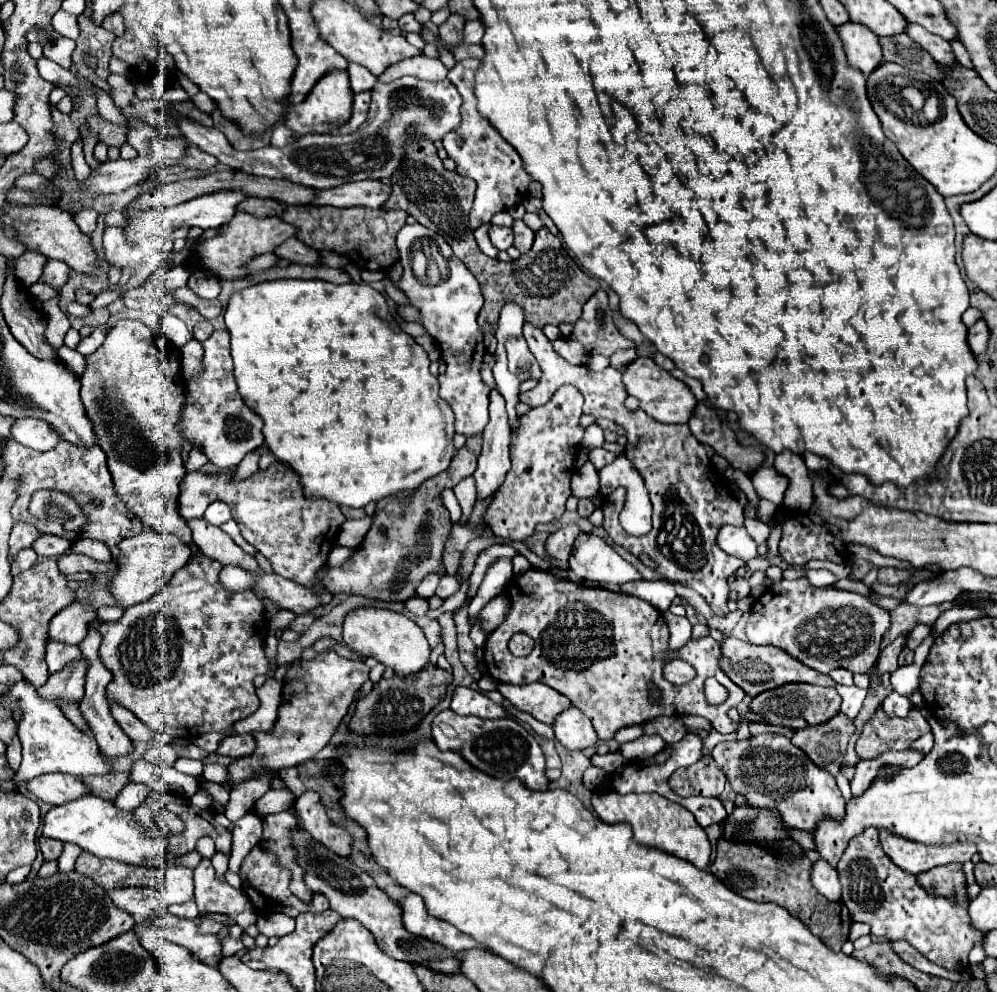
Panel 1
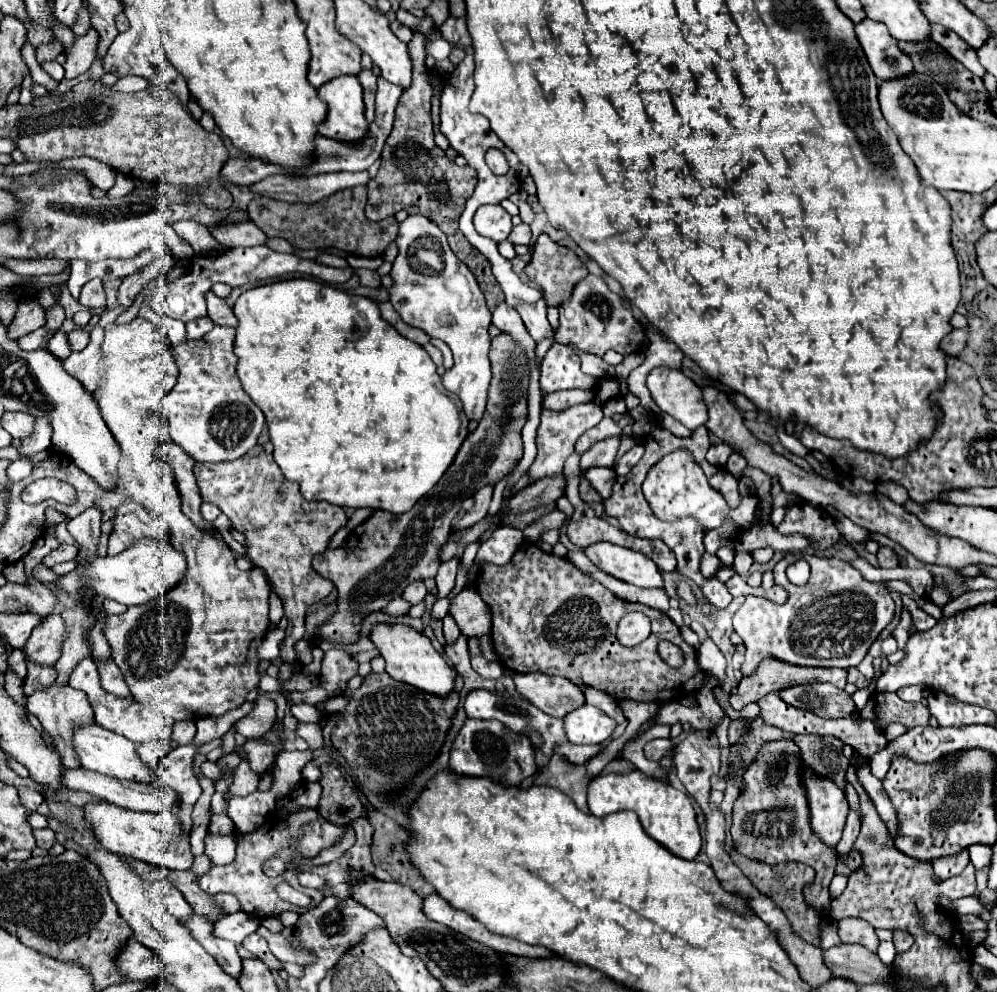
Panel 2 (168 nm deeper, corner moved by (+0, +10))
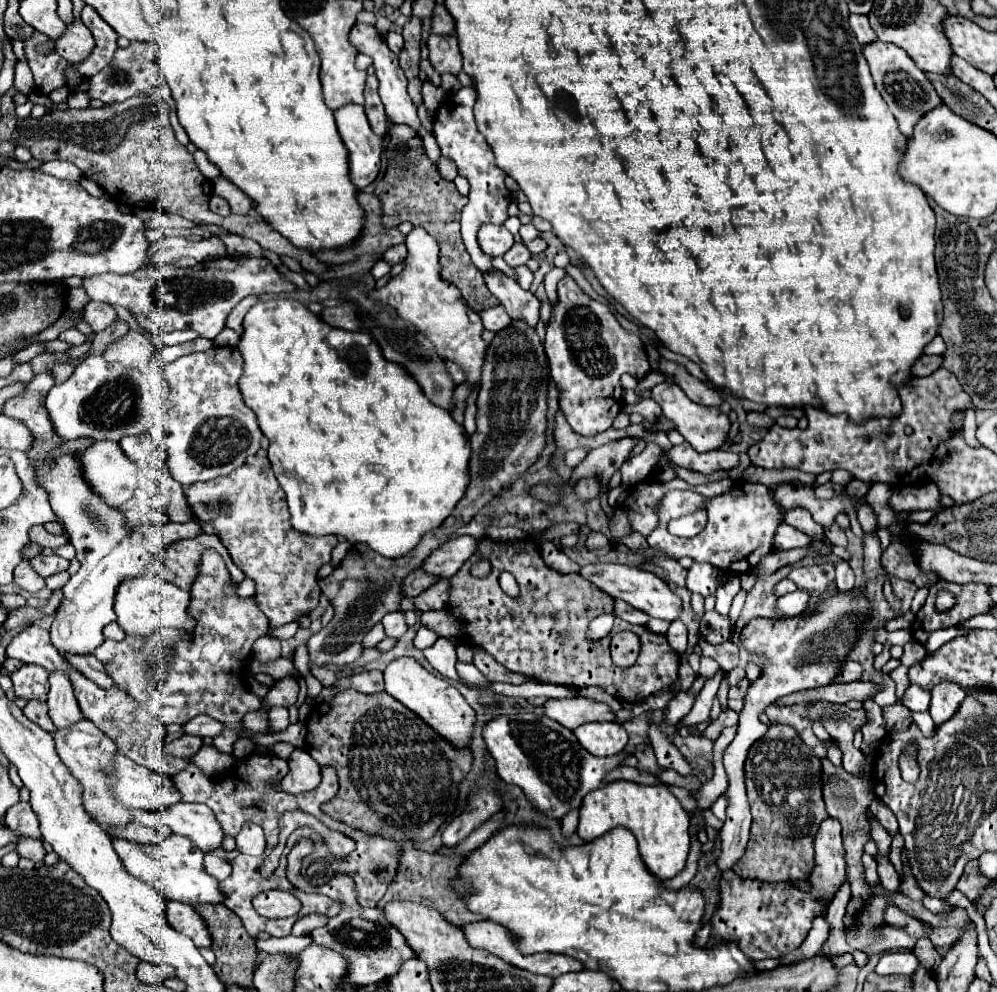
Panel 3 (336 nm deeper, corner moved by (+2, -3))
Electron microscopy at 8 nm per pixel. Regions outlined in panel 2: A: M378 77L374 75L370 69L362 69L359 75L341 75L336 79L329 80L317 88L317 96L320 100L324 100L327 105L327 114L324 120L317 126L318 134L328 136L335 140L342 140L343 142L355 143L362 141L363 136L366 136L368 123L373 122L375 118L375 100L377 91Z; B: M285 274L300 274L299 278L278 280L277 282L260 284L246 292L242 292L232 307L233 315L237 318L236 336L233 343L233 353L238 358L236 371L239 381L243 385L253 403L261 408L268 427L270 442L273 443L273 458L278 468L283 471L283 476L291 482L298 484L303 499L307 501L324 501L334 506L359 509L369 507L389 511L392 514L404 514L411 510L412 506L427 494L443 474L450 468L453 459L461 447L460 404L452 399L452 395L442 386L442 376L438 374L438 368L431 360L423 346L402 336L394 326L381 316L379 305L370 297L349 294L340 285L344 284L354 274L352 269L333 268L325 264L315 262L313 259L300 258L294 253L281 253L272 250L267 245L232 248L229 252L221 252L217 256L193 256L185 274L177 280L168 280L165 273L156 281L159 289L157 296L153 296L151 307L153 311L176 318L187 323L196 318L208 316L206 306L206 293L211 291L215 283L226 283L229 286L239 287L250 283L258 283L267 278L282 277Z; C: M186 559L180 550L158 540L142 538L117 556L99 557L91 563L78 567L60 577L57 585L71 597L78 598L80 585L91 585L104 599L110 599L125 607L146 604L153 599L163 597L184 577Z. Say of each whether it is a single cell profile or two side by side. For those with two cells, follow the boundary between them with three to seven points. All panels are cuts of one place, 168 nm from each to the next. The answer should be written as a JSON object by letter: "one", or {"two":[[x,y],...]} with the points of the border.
{"A":{"two":[[357,75],[356,78],[362,89],[364,118],[368,122]]},"B":{"two":[[301,276],[311,276],[323,282],[339,286]]},"C":"one"}

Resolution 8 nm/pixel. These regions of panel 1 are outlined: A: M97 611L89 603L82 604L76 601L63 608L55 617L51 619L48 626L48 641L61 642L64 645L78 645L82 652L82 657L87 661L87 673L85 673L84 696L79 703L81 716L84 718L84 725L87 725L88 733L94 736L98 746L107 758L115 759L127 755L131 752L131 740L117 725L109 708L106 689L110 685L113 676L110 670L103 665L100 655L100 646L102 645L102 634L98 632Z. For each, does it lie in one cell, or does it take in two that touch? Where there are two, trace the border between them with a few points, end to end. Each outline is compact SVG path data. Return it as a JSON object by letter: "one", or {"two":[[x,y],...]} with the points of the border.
{"A":{"two":[[96,617],[88,624],[86,636],[77,644]]}}

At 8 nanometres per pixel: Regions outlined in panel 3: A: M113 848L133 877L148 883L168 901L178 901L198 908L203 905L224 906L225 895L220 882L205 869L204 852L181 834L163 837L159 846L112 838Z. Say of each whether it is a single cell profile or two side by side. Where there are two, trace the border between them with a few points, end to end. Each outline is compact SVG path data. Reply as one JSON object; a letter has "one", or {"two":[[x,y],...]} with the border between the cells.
{"A":"one"}

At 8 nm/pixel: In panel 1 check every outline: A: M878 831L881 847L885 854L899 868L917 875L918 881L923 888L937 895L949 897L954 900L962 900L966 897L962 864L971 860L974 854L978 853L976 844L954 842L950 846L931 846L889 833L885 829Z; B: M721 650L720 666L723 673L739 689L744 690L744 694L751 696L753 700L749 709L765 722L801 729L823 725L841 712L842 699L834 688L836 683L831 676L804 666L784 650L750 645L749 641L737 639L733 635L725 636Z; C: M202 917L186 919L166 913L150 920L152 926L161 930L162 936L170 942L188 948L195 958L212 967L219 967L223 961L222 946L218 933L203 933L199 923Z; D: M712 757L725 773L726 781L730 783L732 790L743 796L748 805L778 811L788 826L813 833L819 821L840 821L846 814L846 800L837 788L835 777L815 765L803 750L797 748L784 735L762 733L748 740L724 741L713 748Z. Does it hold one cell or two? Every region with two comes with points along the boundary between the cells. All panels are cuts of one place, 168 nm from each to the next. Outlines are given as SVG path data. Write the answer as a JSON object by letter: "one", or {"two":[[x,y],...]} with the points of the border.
{"A":{"two":[[961,864],[959,862],[945,863],[926,869],[917,875]]},"B":{"two":[[833,687],[791,682],[763,691],[752,698]]},"C":"one","D":"one"}

